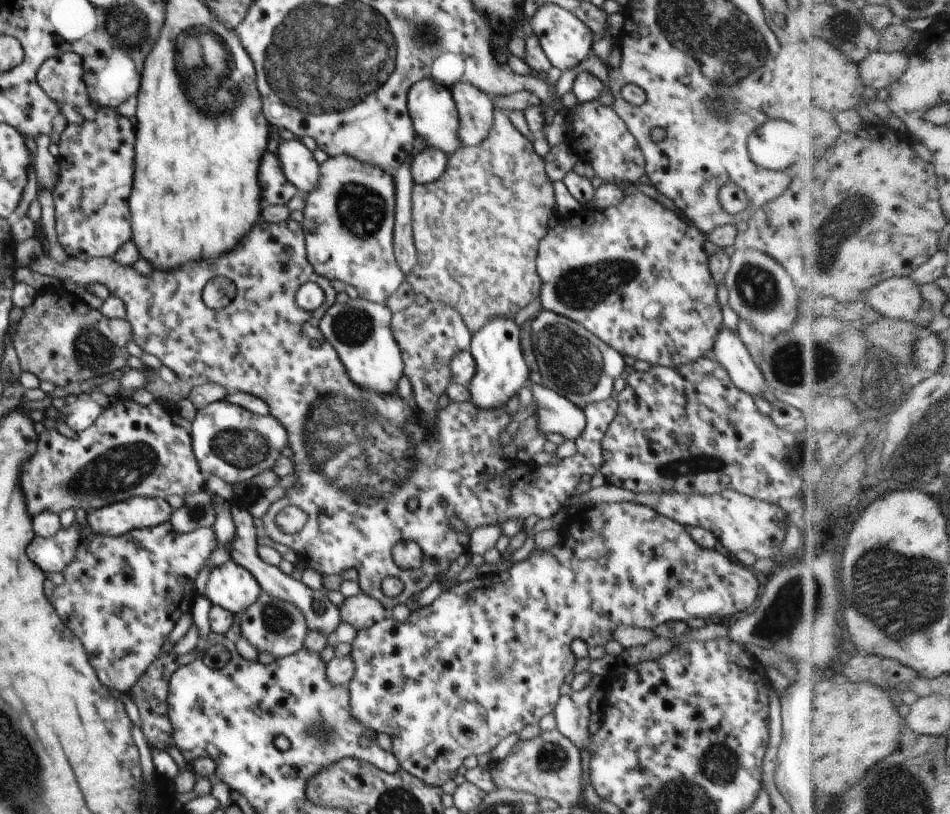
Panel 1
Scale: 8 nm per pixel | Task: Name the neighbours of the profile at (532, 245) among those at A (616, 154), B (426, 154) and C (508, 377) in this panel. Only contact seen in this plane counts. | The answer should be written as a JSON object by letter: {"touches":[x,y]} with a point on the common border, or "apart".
{"A":"apart","B":{"touches":[437,178]},"C":{"touches":[492,318]}}

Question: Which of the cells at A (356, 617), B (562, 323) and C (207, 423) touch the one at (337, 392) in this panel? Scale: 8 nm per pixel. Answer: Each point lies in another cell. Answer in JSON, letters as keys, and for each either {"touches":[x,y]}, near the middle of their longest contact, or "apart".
{"A":{"touches":[378,600]},"B":{"touches":[598,401]},"C":{"touches":[282,426]}}

